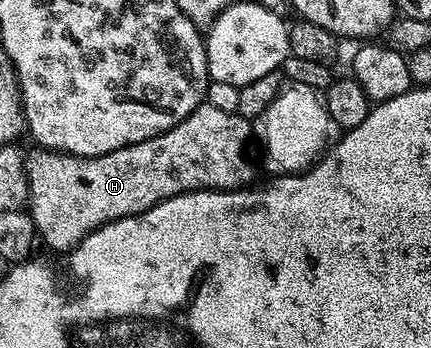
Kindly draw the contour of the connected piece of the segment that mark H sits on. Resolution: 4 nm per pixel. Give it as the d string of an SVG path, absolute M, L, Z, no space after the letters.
M208 103L201 104L190 113L181 123L177 123L169 131L165 131L161 135L157 135L153 139L145 139L141 143L133 143L121 147L117 151L109 151L100 157L71 157L68 153L53 153L49 149L42 147L32 148L32 153L28 152L25 157L25 164L27 167L27 191L29 194L29 212L33 223L35 224L36 234L51 249L51 251L70 251L76 245L81 244L88 235L95 229L100 229L102 225L109 224L110 221L117 219L125 219L132 217L138 213L144 213L149 207L153 207L159 201L164 201L170 197L176 197L182 193L192 193L198 189L242 189L250 186L251 181L255 177L255 169L247 162L247 137L252 136L253 125L252 122L246 121L239 112L230 113L229 111L221 111L220 108L210 105Z

